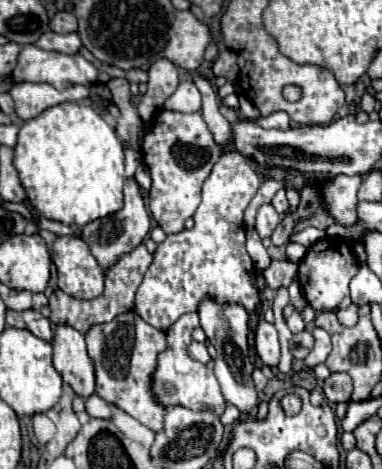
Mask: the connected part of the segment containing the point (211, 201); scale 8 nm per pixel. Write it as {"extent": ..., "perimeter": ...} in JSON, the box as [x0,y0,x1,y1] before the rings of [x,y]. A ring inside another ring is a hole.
{"extent":[135,152,259,332],"perimeter":[[[227,152],[213,166],[211,176],[203,184],[203,200],[195,212],[195,228],[183,230],[179,234],[169,234],[165,242],[161,242],[153,254],[153,264],[149,266],[135,298],[135,312],[151,326],[167,332],[177,318],[187,312],[195,312],[199,302],[205,296],[211,296],[219,302],[235,302],[241,304],[247,312],[253,312],[259,304],[259,292],[255,288],[255,266],[251,256],[245,250],[245,224],[243,212],[249,206],[253,194],[259,190],[259,174],[249,166],[249,160],[237,152]]]}

